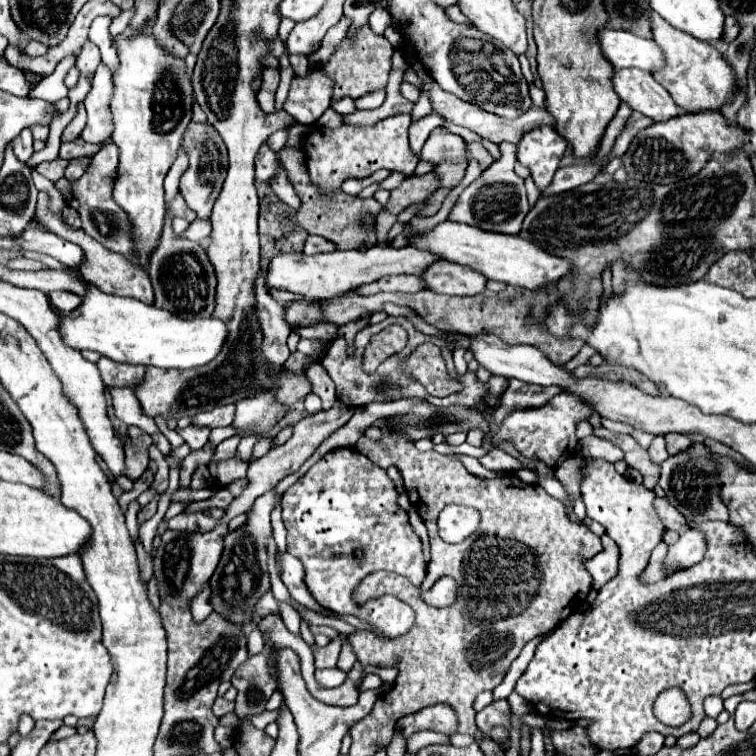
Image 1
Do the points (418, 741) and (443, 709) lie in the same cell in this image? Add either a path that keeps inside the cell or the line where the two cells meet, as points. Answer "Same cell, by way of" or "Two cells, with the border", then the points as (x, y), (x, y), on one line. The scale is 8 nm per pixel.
Two cells, with the border (407, 740), (410, 739), (410, 737), (414, 735), (415, 732), (420, 731), (440, 732), (444, 733), (446, 737), (449, 737)

